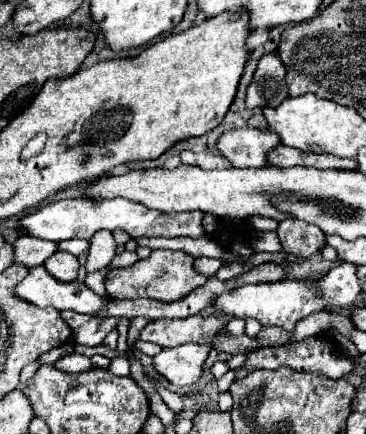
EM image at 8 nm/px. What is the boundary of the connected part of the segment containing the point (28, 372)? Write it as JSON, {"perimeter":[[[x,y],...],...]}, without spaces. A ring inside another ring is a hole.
{"perimeter":[[[37,359],[28,365],[26,365],[20,374],[20,381],[18,384],[18,388],[20,390],[23,390],[26,388],[28,380],[34,376],[34,373],[37,371],[37,369],[41,366],[41,362]]]}

